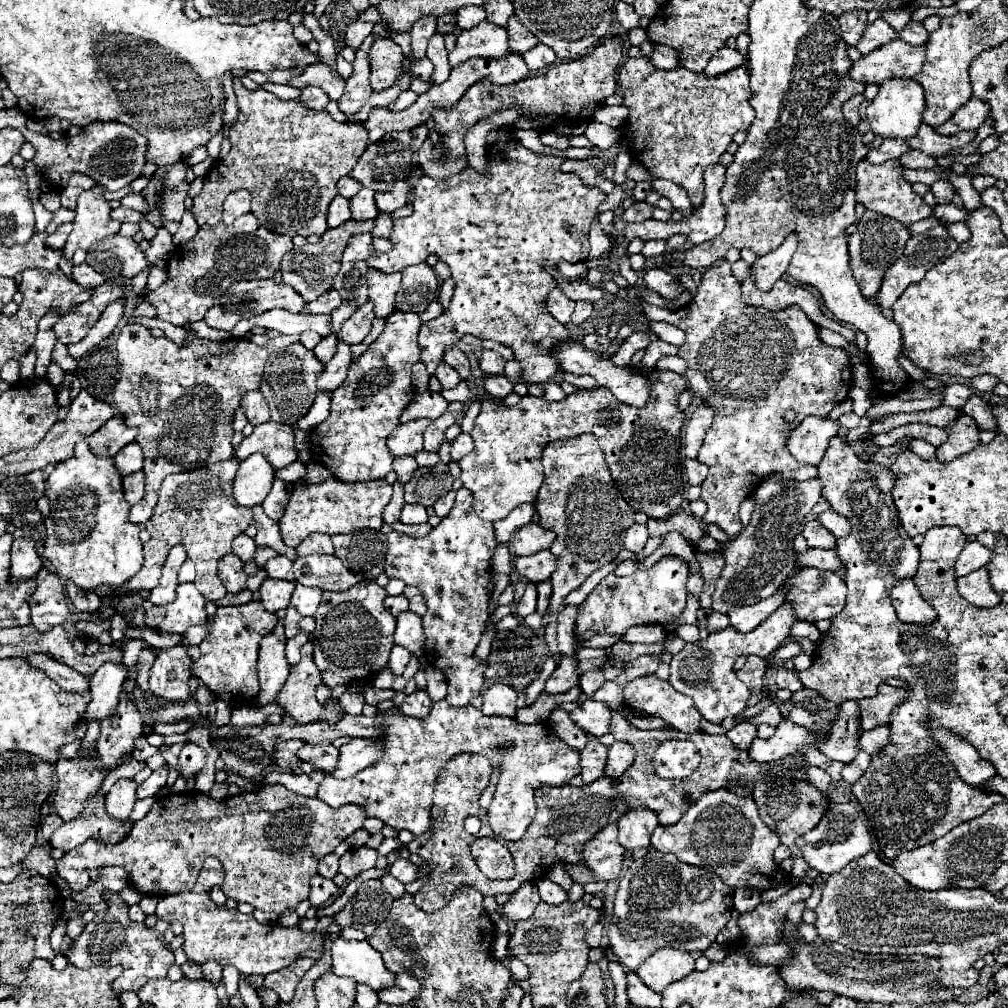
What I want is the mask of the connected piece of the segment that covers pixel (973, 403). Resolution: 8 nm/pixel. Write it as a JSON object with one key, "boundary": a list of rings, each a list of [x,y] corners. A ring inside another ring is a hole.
{"boundary":[[[973,394],[973,396],[965,402],[965,406],[961,408],[961,412],[967,414],[967,416],[971,416],[981,430],[997,430],[997,420],[995,420],[989,404],[987,404],[981,396]]]}

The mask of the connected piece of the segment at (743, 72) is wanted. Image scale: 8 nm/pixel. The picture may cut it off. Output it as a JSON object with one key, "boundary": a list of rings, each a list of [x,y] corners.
{"boundary":[[[645,56],[629,58],[619,70],[619,84],[623,92],[623,106],[629,108],[625,126],[631,130],[625,134],[629,140],[631,158],[647,168],[653,178],[673,180],[683,186],[689,194],[693,208],[703,204],[703,170],[709,164],[717,164],[719,156],[727,150],[727,144],[733,140],[733,134],[747,130],[755,118],[755,110],[749,104],[749,70],[739,66],[721,76],[707,76],[705,72],[689,72],[687,68],[675,70],[653,70],[651,62]]]}

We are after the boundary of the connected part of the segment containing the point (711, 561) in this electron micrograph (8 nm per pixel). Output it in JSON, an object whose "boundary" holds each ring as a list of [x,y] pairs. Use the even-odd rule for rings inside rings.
{"boundary":[[[711,554],[711,556],[697,556],[701,564],[701,578],[705,582],[703,594],[701,594],[701,608],[705,614],[711,614],[711,594],[715,590],[715,582],[719,580],[719,574],[723,570],[723,556]]]}

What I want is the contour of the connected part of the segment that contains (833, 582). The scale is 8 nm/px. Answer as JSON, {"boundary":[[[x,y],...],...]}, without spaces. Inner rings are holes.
{"boundary":[[[799,568],[785,580],[785,584],[787,584],[785,602],[789,602],[793,606],[797,620],[805,620],[805,622],[831,620],[833,616],[837,616],[843,610],[847,586],[843,582],[843,578],[835,572],[817,570],[817,568]]]}

